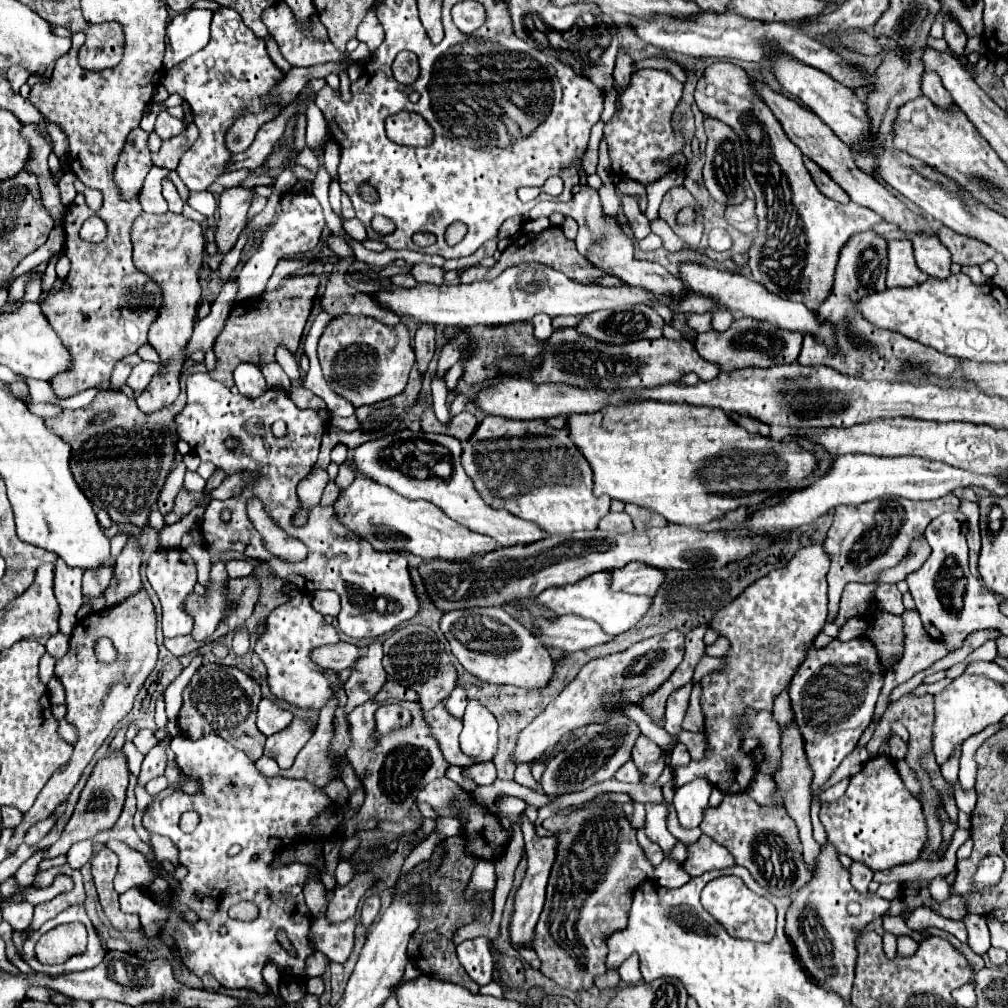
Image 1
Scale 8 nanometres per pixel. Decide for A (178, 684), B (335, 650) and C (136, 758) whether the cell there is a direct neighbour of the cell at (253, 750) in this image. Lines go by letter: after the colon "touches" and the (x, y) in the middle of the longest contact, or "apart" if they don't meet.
A: touches (182, 692)
B: apart
C: apart

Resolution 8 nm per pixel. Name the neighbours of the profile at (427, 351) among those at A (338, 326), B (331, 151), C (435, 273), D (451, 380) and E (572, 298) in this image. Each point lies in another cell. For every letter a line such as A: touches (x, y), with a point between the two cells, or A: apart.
A: touches (414, 355)
B: apart
C: apart
D: apart
E: touches (427, 324)

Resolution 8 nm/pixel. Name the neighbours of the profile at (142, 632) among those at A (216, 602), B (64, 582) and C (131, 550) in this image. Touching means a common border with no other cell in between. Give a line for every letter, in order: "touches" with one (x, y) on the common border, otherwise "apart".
A: apart
B: touches (74, 627)
C: touches (125, 599)

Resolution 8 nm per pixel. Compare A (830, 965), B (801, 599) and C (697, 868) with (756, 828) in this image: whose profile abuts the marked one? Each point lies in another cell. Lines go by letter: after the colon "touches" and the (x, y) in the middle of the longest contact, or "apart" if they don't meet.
A: touches (805, 883)
B: touches (736, 793)
C: touches (721, 845)

